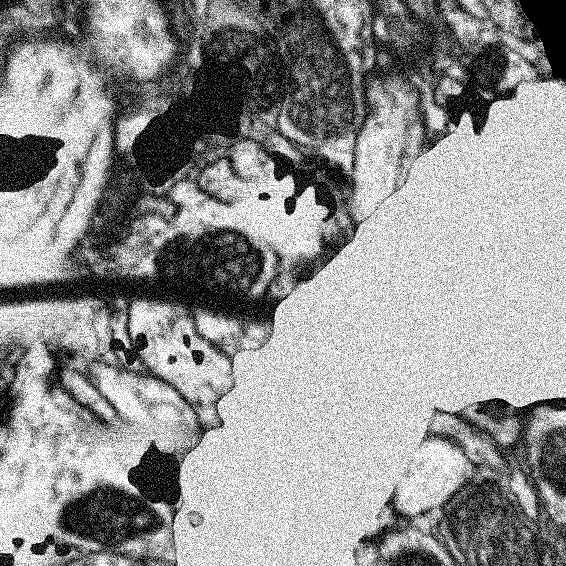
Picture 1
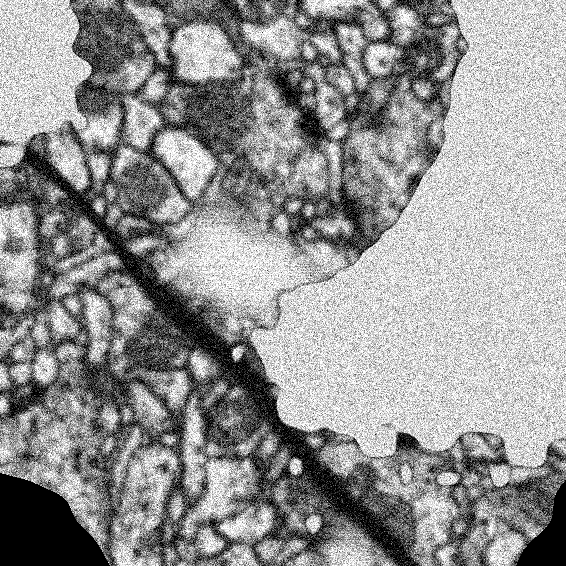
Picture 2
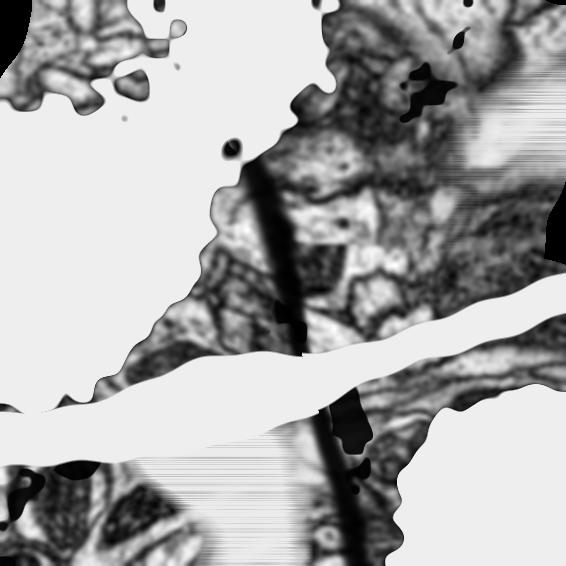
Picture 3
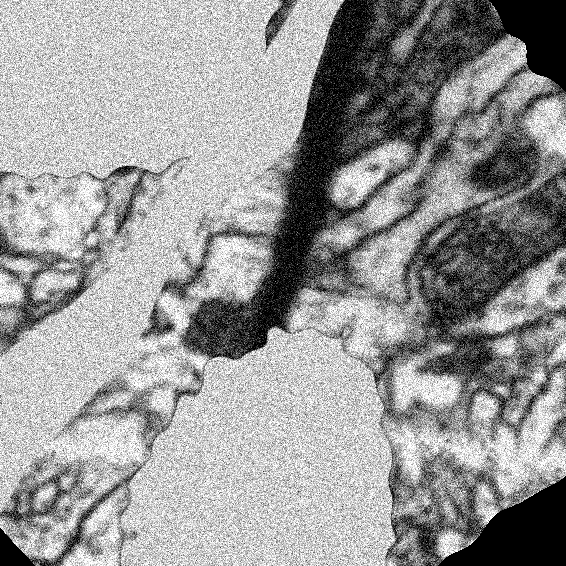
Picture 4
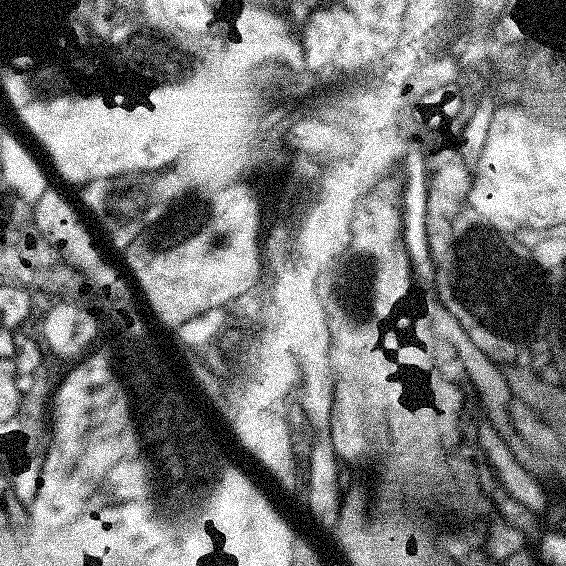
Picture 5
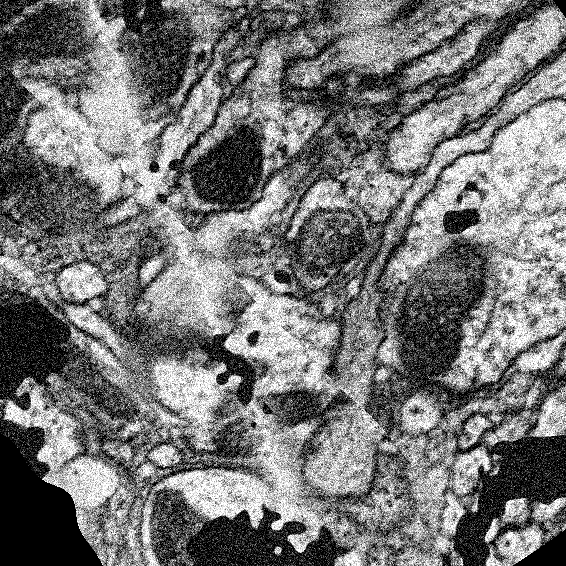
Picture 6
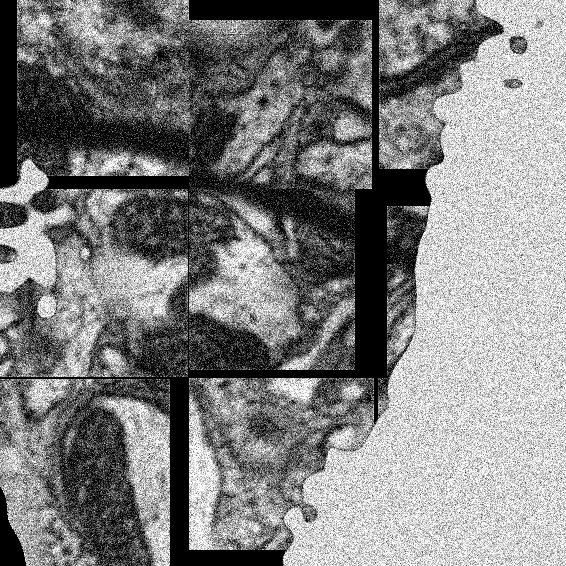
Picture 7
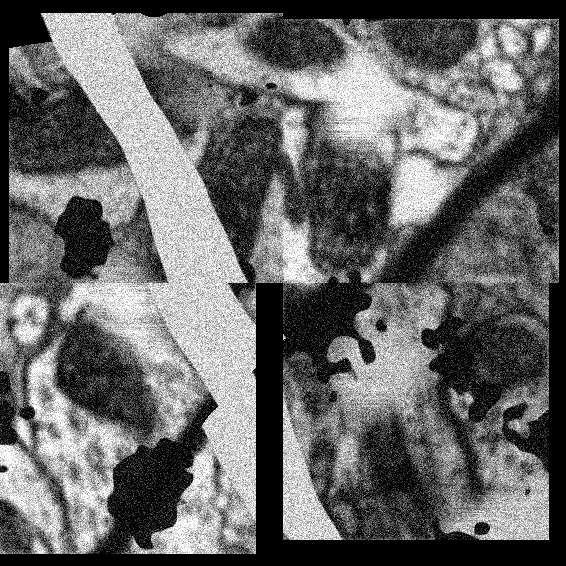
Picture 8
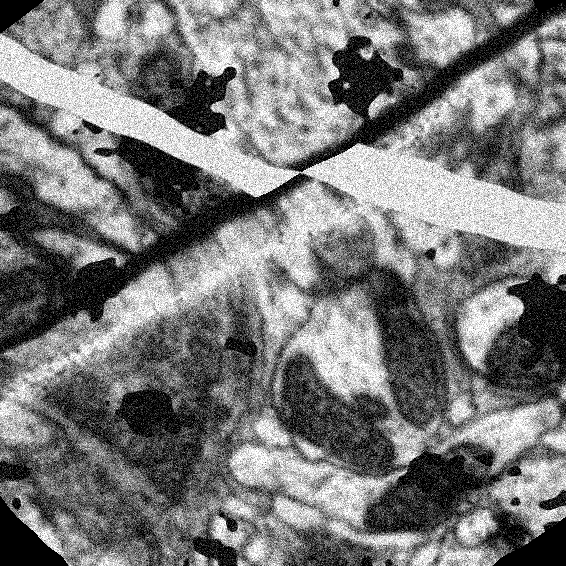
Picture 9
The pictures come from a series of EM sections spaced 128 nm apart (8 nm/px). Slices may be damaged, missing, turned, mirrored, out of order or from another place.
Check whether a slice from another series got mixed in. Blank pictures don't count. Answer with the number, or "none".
2

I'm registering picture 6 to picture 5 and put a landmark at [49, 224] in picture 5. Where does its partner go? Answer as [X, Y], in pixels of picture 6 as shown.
[362, 502]

